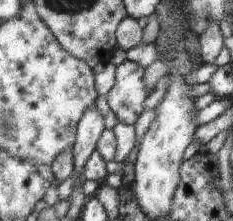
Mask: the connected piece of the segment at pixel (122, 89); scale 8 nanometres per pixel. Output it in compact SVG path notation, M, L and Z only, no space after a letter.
M126 59L122 64L116 66L115 82L107 97L109 108L115 113L118 122L125 123L126 125L133 125L135 127L134 146L131 149L131 152L127 155L127 159L121 162L123 171L121 185L128 190L132 189L133 180L135 179L133 174L135 168L133 168L133 166L137 160L141 140L143 140L145 132L147 132L149 126L154 122L157 116L153 106L149 106L149 110L145 109L146 104L144 100L147 98L149 93L145 89L146 86L143 82L143 73L143 67L140 67L136 63Z

